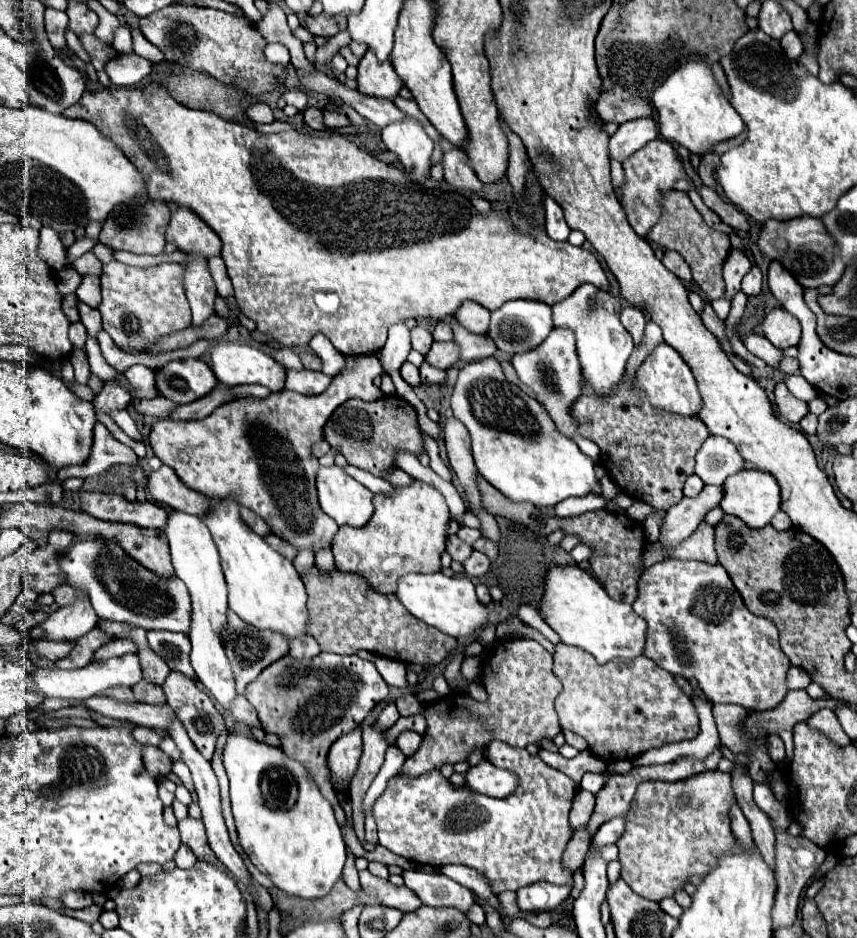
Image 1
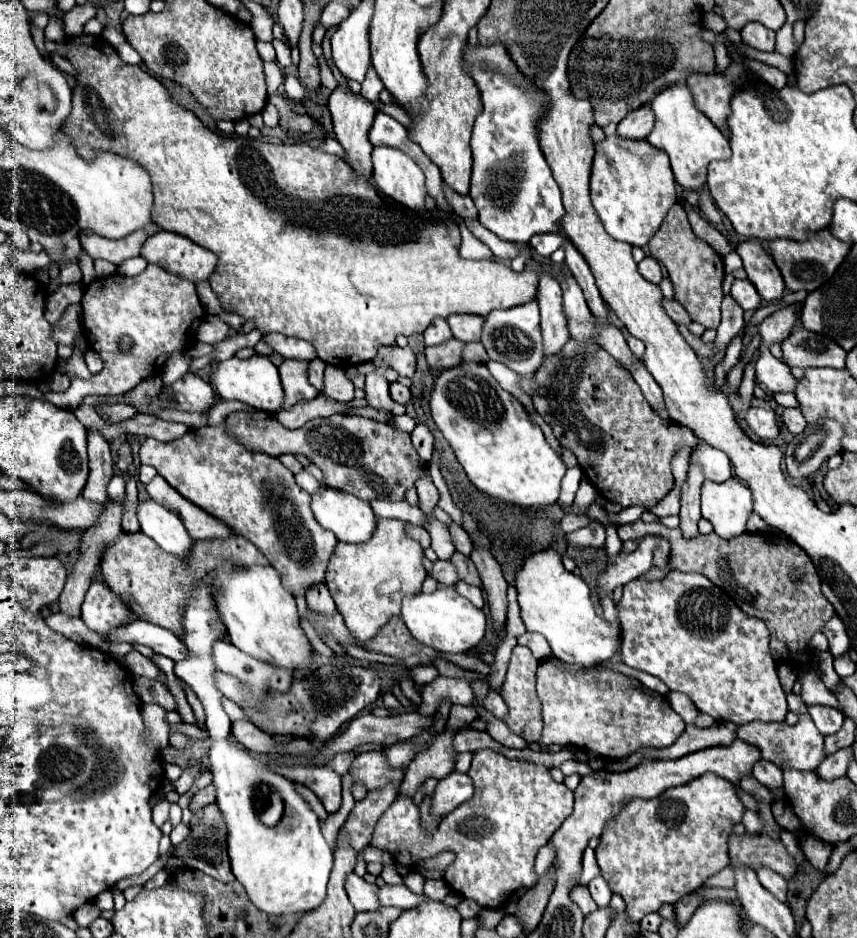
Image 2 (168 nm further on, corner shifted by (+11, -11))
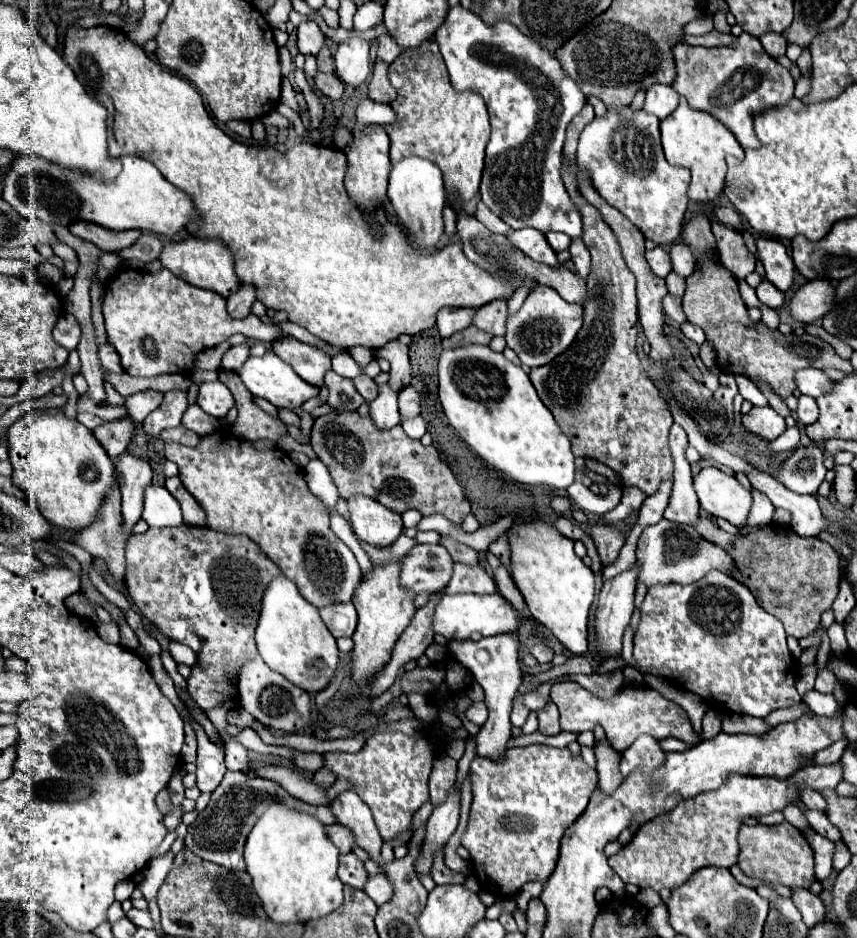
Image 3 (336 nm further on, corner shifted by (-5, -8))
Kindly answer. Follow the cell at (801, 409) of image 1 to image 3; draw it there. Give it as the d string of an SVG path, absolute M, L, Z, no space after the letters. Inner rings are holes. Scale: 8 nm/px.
M752 407L750 413L742 415L742 427L766 441L774 441L784 433L786 423L772 407Z

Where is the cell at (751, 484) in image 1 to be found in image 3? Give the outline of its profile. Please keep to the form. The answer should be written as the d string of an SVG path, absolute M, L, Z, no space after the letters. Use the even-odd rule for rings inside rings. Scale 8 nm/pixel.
M704 467L694 477L694 489L700 507L712 517L722 517L736 527L746 523L752 507L752 493L746 491L736 477L726 475L718 467Z

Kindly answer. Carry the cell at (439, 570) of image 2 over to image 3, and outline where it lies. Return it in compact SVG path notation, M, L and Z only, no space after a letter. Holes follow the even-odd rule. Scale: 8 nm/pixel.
M414 545L402 559L400 585L412 593L438 593L452 575L452 557L440 545Z

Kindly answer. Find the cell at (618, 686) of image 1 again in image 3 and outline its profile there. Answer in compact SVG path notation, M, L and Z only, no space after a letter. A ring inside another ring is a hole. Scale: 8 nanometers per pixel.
M564 681L564 685L552 687L550 699L556 703L560 711L560 725L564 731L582 733L582 731L592 731L596 725L602 725L608 741L616 751L628 749L634 743L634 739L642 733L652 735L658 741L666 737L676 737L688 745L700 743L688 721L688 715L680 707L676 707L676 703L668 703L664 697L660 697L660 693L656 693L650 687L624 687L612 699L602 701L590 691L586 691L584 687L580 687L578 683Z

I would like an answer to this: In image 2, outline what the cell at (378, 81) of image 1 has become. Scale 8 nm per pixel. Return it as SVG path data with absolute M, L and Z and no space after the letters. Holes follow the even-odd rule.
M336 88L330 98L328 98L328 110L332 114L332 122L334 122L334 132L336 132L336 138L338 142L344 146L346 154L348 154L348 164L360 174L360 176L366 176L366 178L372 178L372 160L370 160L370 152L372 152L372 144L368 142L368 130L374 122L374 116L376 116L376 106L366 100L364 96L360 94L354 94L354 92L348 92L344 88Z

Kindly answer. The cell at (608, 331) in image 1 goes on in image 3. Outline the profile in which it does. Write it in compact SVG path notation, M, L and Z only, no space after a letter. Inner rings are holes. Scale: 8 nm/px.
M578 237L578 239L572 239L568 251L572 253L572 261L574 261L576 273L578 273L582 279L586 279L586 277L588 277L588 271L590 271L590 253L588 253L586 245L582 243L582 239L580 239L580 237Z

